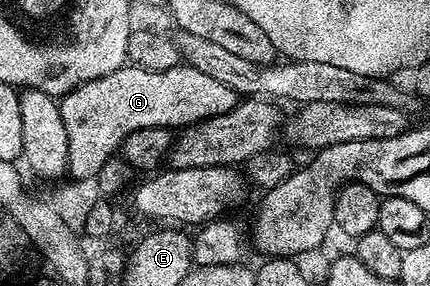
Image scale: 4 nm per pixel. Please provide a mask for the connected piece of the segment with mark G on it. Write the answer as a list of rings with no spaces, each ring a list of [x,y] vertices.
[[[179,63],[167,71],[147,71],[136,67],[122,67],[111,75],[91,79],[80,85],[78,89],[72,89],[59,101],[63,123],[67,127],[68,176],[79,180],[96,177],[99,167],[103,167],[103,163],[107,163],[109,158],[120,150],[127,135],[131,135],[135,131],[147,127],[177,131],[208,117],[223,115],[236,108],[238,102],[239,95],[234,89],[223,83],[218,83],[216,79],[211,79],[211,75],[203,75],[203,71],[184,63]]]

